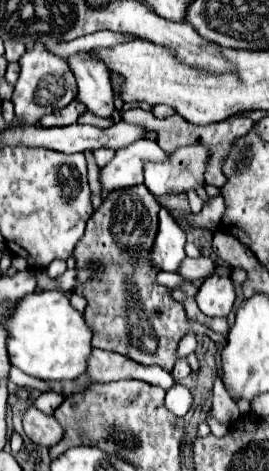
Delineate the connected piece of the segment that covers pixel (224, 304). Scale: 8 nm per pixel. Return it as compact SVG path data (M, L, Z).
M210 276L202 282L196 304L206 316L218 316L226 318L232 310L234 304L234 284L230 278L220 278L220 276Z

